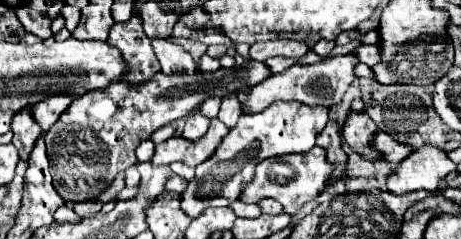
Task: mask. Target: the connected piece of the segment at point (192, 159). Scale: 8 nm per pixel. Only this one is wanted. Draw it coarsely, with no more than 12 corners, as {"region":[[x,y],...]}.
{"region":[[219,119],[195,143],[171,137],[155,147],[151,163],[197,167],[229,133]]}

